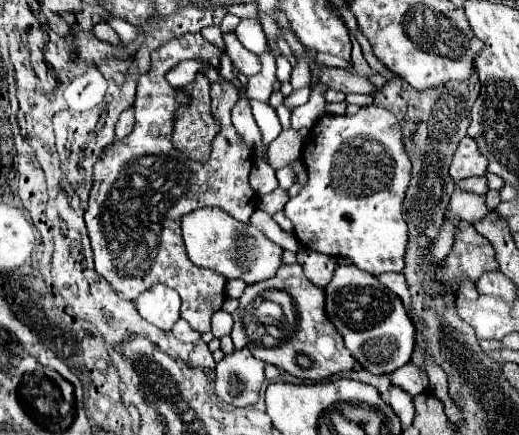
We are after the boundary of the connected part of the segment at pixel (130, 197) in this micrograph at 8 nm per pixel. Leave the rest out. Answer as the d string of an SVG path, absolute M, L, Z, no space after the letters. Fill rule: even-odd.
M200 34L174 38L152 52L152 70L138 80L136 100L132 106L136 114L134 130L126 138L106 146L102 156L98 156L84 220L92 242L96 270L112 284L118 296L124 300L136 300L136 296L150 286L166 284L182 298L180 318L190 322L194 330L208 332L212 314L224 304L226 278L214 270L196 266L188 258L180 220L184 214L208 206L224 208L226 214L246 224L250 214L256 210L258 196L248 184L252 152L242 144L230 122L230 110L238 100L238 90L234 86L212 86L212 116L218 120L220 132L214 136L212 154L204 164L188 160L170 144L174 110L178 104L186 102L186 96L178 92L178 88L172 88L164 80L164 74L178 62L198 56L218 68L220 50L208 44ZM122 236L128 236L128 240L122 240Z

